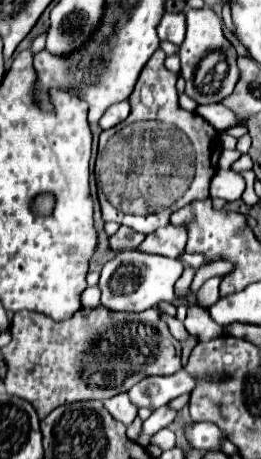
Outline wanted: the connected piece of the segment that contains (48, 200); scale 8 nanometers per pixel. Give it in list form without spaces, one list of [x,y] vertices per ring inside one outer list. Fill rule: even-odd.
[[[50,195],[36,197],[36,201],[34,201],[34,211],[36,213],[50,213],[52,207],[54,207],[54,197],[50,197]]]

